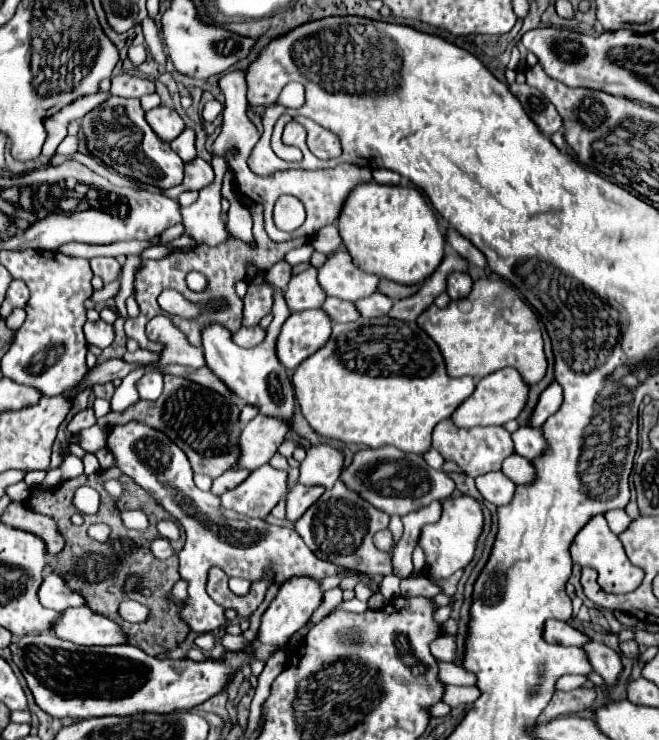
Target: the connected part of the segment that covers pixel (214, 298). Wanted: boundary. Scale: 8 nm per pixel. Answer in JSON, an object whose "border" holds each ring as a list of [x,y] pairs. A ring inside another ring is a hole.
{"border":[[[255,203],[255,205],[251,205],[249,209],[251,209],[251,213],[253,213],[253,239],[255,239],[255,245],[243,243],[241,239],[229,235],[227,241],[221,243],[221,245],[217,245],[217,247],[199,245],[199,247],[195,247],[195,249],[191,249],[191,251],[181,251],[181,249],[179,249],[179,251],[173,251],[173,253],[169,253],[167,257],[163,257],[163,259],[159,259],[159,261],[151,261],[151,259],[143,261],[141,269],[135,273],[135,275],[137,275],[137,277],[135,277],[135,297],[137,297],[137,303],[139,303],[139,315],[137,315],[135,319],[127,319],[127,321],[125,321],[125,333],[127,333],[129,339],[135,339],[141,349],[147,349],[147,351],[153,352],[161,351],[161,343],[153,343],[153,341],[147,339],[147,335],[145,335],[145,325],[147,325],[147,321],[153,319],[155,315],[163,315],[163,313],[165,313],[165,311],[159,307],[159,303],[157,303],[157,297],[159,297],[159,293],[161,293],[163,289],[175,289],[175,291],[179,291],[187,301],[199,303],[199,305],[211,305],[211,303],[223,301],[223,305],[221,305],[219,309],[215,309],[215,311],[203,311],[203,313],[201,313],[199,317],[195,317],[195,319],[183,319],[183,317],[179,317],[179,315],[171,315],[171,313],[169,313],[169,319],[189,337],[189,341],[191,341],[193,345],[201,345],[201,341],[199,341],[199,331],[201,331],[201,327],[205,325],[205,323],[203,323],[203,315],[209,315],[209,317],[213,317],[213,321],[223,323],[231,333],[239,331],[239,327],[241,327],[241,315],[243,315],[243,301],[235,295],[235,283],[245,279],[245,275],[247,275],[247,265],[251,263],[251,265],[255,265],[259,271],[265,273],[265,271],[269,271],[277,261],[281,261],[283,255],[285,255],[289,249],[295,249],[295,247],[301,247],[301,245],[307,243],[305,237],[293,239],[293,241],[287,241],[287,243],[275,243],[275,241],[271,241],[269,235],[265,233],[265,229],[263,229],[263,207],[261,207],[259,203]],[[189,271],[199,271],[199,273],[203,273],[203,275],[207,277],[207,281],[209,281],[207,291],[203,291],[201,295],[197,295],[197,293],[193,293],[191,289],[185,287],[185,275],[187,275]]]}

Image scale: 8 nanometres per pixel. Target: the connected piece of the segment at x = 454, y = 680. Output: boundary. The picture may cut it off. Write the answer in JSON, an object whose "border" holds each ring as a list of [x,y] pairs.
{"border":[[[439,661],[439,679],[447,685],[475,685],[477,677],[455,663],[443,663]]]}

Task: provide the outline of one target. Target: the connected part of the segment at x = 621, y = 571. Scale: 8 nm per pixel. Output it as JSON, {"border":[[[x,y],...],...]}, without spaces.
{"border":[[[595,515],[587,521],[587,525],[577,533],[573,545],[571,545],[571,557],[573,563],[581,565],[581,567],[593,567],[599,573],[599,585],[607,591],[607,593],[627,593],[633,591],[635,587],[639,587],[643,575],[637,567],[631,567],[623,545],[619,541],[619,537],[609,529],[607,521],[603,515]]]}

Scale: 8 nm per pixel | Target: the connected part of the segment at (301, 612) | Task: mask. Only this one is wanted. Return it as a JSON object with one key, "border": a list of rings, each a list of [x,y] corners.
{"border":[[[305,575],[303,577],[291,577],[291,579],[287,579],[287,583],[281,585],[277,597],[271,601],[269,609],[263,615],[261,629],[259,629],[259,637],[253,641],[253,655],[255,655],[255,659],[267,661],[277,647],[287,645],[287,639],[299,627],[303,627],[311,619],[313,611],[321,605],[321,599],[323,599],[321,581],[311,579],[311,577],[305,577]]]}

